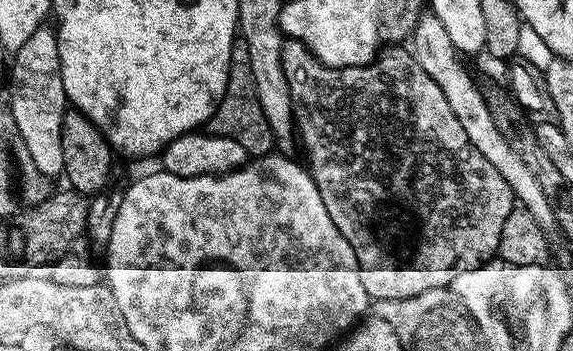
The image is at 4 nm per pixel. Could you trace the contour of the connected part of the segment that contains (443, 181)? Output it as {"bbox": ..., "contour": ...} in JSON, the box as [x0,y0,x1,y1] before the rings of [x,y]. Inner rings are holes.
{"bbox":[283,39,515,301],"contour":[[[287,39],[283,43],[283,75],[287,75],[287,83],[291,87],[293,120],[296,132],[299,134],[299,141],[301,137],[302,143],[305,144],[306,159],[304,158],[304,160],[307,162],[309,173],[313,176],[315,187],[319,187],[319,195],[323,195],[327,213],[331,215],[335,227],[339,227],[339,231],[347,239],[347,243],[351,243],[351,247],[355,251],[363,287],[367,287],[367,295],[373,301],[411,299],[412,296],[421,295],[432,288],[452,286],[457,278],[467,271],[479,268],[486,261],[494,260],[501,247],[503,223],[507,223],[507,215],[511,215],[511,211],[515,207],[515,198],[513,188],[509,186],[507,179],[503,179],[503,175],[499,175],[499,171],[491,163],[487,163],[485,156],[473,146],[471,139],[463,141],[461,147],[453,147],[453,149],[437,147],[433,151],[435,145],[429,145],[427,137],[419,131],[419,119],[425,119],[425,117],[419,117],[421,113],[415,105],[415,101],[417,101],[415,97],[419,97],[419,93],[415,93],[415,91],[409,93],[407,89],[399,91],[397,85],[393,85],[395,77],[385,71],[375,73],[375,79],[361,75],[361,73],[371,73],[371,71],[373,68],[368,63],[354,63],[345,69],[333,69],[329,65],[324,65],[303,42]]]}

